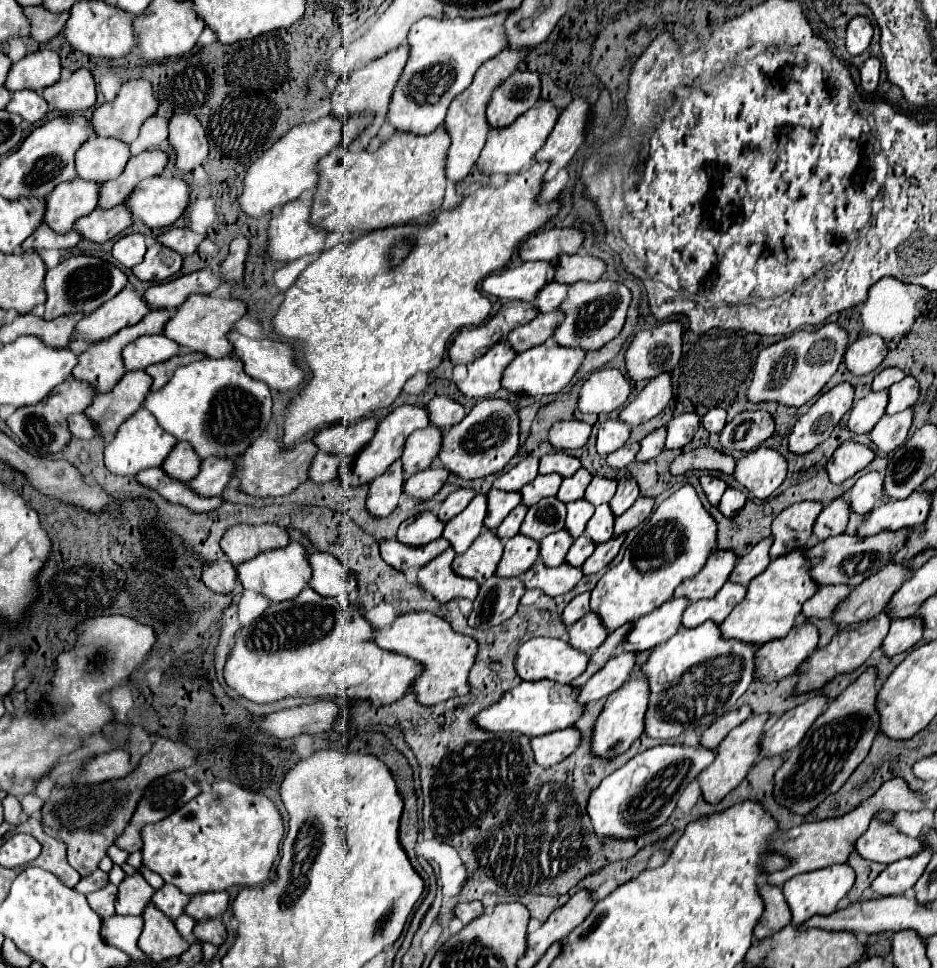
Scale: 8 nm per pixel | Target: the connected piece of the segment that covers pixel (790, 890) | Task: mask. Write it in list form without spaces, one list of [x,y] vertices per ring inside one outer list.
[[[846,863],[830,865],[826,869],[818,869],[818,871],[810,871],[810,873],[802,873],[802,875],[792,877],[782,887],[784,899],[786,899],[790,913],[792,913],[792,923],[802,925],[804,921],[808,921],[814,915],[834,913],[838,901],[852,889],[852,885],[854,885],[854,869]]]

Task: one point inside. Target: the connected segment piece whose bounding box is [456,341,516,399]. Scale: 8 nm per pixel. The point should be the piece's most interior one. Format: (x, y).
(483, 380)

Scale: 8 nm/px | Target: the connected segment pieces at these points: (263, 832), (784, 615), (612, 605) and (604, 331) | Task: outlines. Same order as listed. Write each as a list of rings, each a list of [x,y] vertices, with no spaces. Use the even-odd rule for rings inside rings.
[[[216,781],[208,793],[142,829],[142,865],[186,895],[228,889],[214,885],[254,887],[268,881],[282,835],[282,817],[268,797],[230,781]]]
[[[796,549],[772,561],[764,573],[750,581],[746,597],[732,609],[732,613],[720,625],[720,635],[756,647],[762,647],[766,641],[786,637],[786,633],[794,625],[794,619],[800,615],[804,601],[818,591],[818,585],[808,577],[806,569],[808,561],[802,555],[802,549]]]
[[[684,485],[680,487],[676,493],[672,493],[650,517],[646,523],[642,523],[636,531],[634,541],[628,545],[622,563],[618,563],[616,567],[612,567],[610,571],[606,571],[606,575],[598,581],[598,585],[594,587],[592,595],[590,595],[590,609],[592,613],[596,613],[604,625],[604,629],[608,633],[612,633],[614,629],[626,625],[626,623],[634,623],[640,617],[648,615],[650,611],[654,611],[656,607],[664,605],[666,601],[672,599],[674,589],[688,577],[696,575],[704,565],[706,559],[710,557],[712,549],[716,547],[716,523],[714,519],[708,515],[708,511],[704,509],[702,501],[698,499],[696,491],[692,485]]]
[[[598,279],[594,283],[578,281],[572,283],[566,295],[566,301],[558,307],[558,311],[564,313],[562,325],[554,331],[554,343],[562,347],[580,347],[584,351],[594,351],[612,341],[624,325],[626,311],[630,305],[630,291],[624,283],[608,281],[608,279]]]

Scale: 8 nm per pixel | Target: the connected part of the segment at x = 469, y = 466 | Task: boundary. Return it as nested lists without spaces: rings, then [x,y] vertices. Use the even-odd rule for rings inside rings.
[[[482,399],[472,411],[454,425],[440,447],[438,459],[444,469],[462,479],[480,479],[492,473],[500,473],[504,465],[518,451],[518,415],[510,401],[504,399]]]

